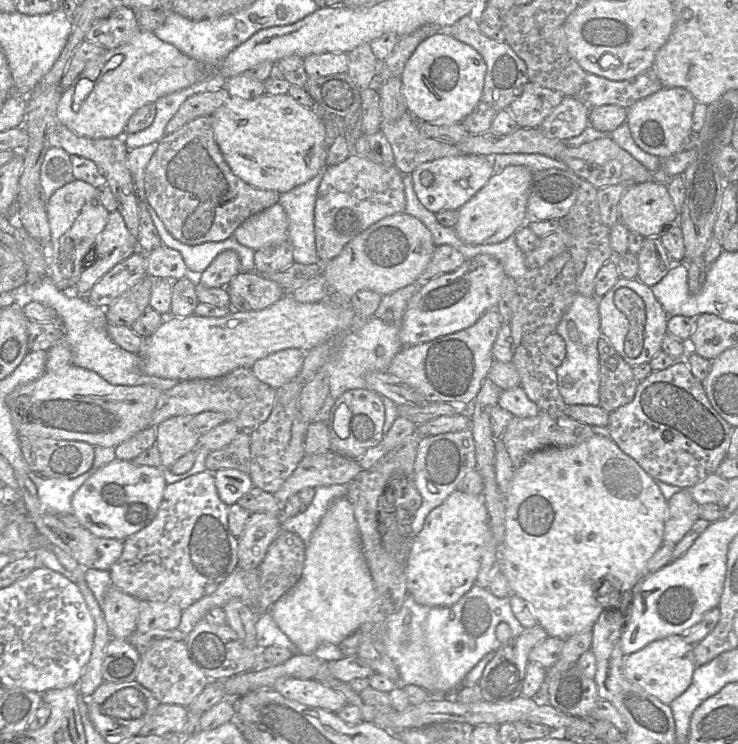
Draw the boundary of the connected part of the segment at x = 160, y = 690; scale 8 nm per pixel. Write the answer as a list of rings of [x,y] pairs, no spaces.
[[[153,639],[140,654],[136,681],[148,689],[160,703],[188,707],[202,693],[210,680],[192,662],[186,641]]]

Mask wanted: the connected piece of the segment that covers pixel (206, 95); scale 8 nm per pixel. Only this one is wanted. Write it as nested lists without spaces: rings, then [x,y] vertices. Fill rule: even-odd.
[[[225,88],[191,95],[181,104],[176,114],[167,123],[165,135],[173,133],[198,117],[211,116],[229,98],[230,94]]]

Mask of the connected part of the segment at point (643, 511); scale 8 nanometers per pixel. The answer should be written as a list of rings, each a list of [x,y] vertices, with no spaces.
[[[605,432],[597,433],[584,442],[572,447],[547,447],[529,455],[514,469],[509,494],[505,501],[505,536],[499,549],[499,569],[505,575],[511,593],[527,601],[534,611],[538,623],[548,636],[568,638],[592,629],[599,616],[607,610],[607,599],[616,598],[617,608],[621,594],[633,592],[640,581],[648,561],[664,543],[665,524],[669,517],[668,501],[664,498],[657,481],[652,478],[633,458],[625,454]]]

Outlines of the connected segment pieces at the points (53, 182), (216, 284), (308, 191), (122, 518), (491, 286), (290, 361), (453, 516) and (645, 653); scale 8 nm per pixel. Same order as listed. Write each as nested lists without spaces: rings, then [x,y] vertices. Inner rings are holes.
[[[50,146],[40,167],[40,194],[43,201],[74,180],[70,155],[61,147]]]
[[[226,250],[217,255],[195,281],[210,288],[225,288],[239,272],[238,254],[234,250]]]
[[[324,170],[311,180],[292,190],[281,193],[278,203],[284,208],[288,221],[288,241],[293,248],[293,259],[298,264],[319,261],[314,233],[314,209]]]
[[[114,459],[90,476],[72,497],[72,513],[97,538],[124,541],[149,525],[157,514],[167,485],[162,467],[138,466]]]
[[[480,254],[466,259],[455,271],[421,285],[403,315],[399,331],[401,343],[415,346],[471,327],[485,311],[498,304],[505,276],[502,264],[495,257]]]
[[[296,348],[280,350],[257,360],[250,369],[258,380],[277,390],[299,375],[305,355]]]
[[[459,489],[433,509],[425,519],[422,530],[414,537],[406,565],[406,584],[408,594],[424,606],[451,607],[458,602],[475,584],[481,566],[482,552],[490,532],[490,518],[479,495],[471,495]]]
[[[670,635],[650,642],[642,649],[626,656],[623,662],[623,674],[626,679],[639,685],[660,701],[670,704],[683,694],[692,682],[694,669],[694,646],[687,643],[684,635]]]

